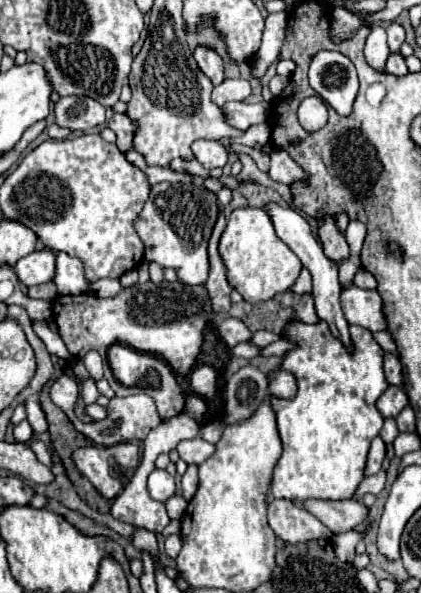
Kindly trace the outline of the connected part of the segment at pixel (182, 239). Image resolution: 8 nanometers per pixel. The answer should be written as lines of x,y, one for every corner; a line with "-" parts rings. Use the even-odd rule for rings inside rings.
157,183
135,223
145,243
145,261
159,263
177,271
185,285
203,285
209,275
207,241
219,217
217,195
195,183

